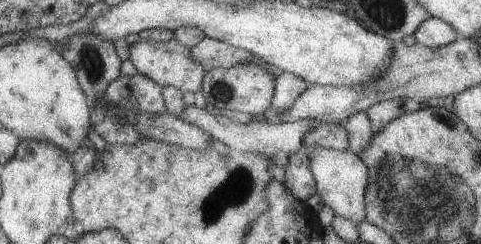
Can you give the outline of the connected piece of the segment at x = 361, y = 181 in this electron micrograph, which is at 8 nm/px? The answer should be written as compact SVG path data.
M320 145L306 151L310 157L310 173L316 181L316 193L322 197L323 203L330 205L335 215L353 221L355 224L364 221L366 217L364 191L368 184L368 168L360 156L352 153L350 149L334 150Z

